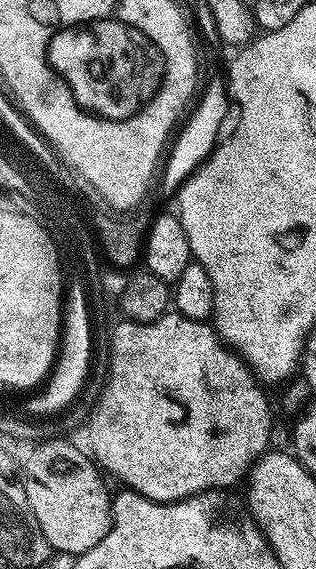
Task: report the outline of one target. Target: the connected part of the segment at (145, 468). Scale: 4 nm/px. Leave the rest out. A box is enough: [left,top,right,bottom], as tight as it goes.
[90,311,274,501]

